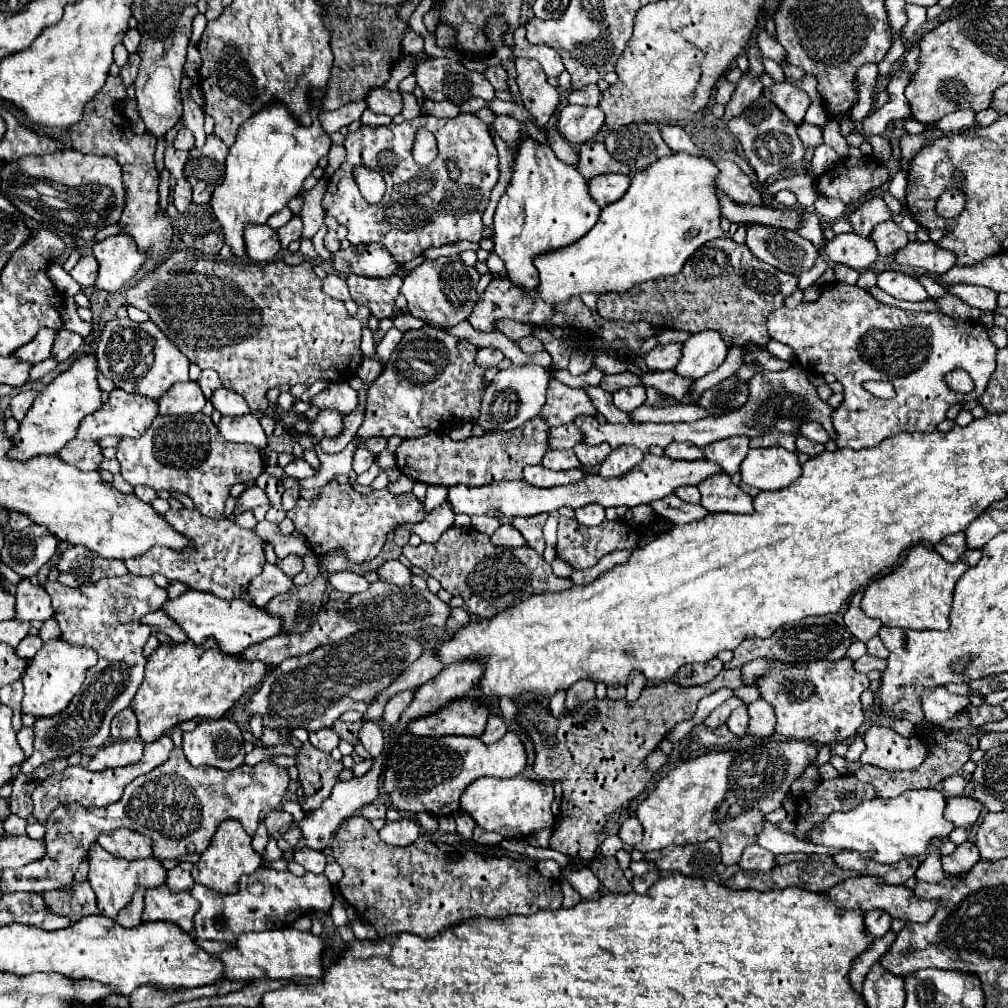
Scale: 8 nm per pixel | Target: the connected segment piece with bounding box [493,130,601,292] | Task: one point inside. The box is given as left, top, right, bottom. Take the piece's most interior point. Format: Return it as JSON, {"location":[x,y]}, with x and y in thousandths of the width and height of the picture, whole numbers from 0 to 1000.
{"location":[542,204]}

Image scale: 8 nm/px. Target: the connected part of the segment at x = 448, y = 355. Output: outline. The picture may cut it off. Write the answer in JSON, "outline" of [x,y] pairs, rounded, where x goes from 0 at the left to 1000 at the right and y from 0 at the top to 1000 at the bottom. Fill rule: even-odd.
{"outline":[[[420,323],[416,327],[402,329],[380,371],[366,385],[362,417],[352,435],[336,450],[322,450],[313,442],[318,466],[309,474],[297,476],[297,482],[301,486],[316,486],[334,470],[346,470],[350,466],[350,448],[356,444],[354,437],[362,438],[368,433],[416,435],[426,429],[434,429],[439,419],[473,419],[481,365],[471,363],[471,351],[473,345],[469,345],[469,341],[438,329],[436,323]]]}

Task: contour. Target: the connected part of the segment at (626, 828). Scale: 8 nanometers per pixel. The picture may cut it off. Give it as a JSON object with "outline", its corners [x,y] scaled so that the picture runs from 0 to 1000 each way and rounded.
{"outline":[[[626,810],[624,813],[620,813],[620,815],[616,817],[614,831],[616,831],[622,839],[626,839],[626,841],[630,841],[630,839],[636,835],[636,831],[638,831],[638,821],[636,821],[636,817],[634,817],[634,813],[632,813],[630,810]]]}

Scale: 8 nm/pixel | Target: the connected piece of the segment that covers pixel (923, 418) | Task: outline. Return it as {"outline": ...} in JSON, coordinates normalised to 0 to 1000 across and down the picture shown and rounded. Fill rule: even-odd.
{"outline":[[[822,280],[811,300],[795,300],[791,306],[773,306],[763,313],[761,327],[767,337],[773,337],[785,343],[791,351],[793,361],[799,367],[809,367],[813,371],[824,369],[838,385],[838,397],[826,409],[826,425],[832,431],[830,442],[838,444],[864,444],[876,438],[880,433],[894,429],[928,429],[930,421],[938,417],[941,403],[949,399],[959,399],[971,395],[987,365],[989,345],[981,337],[980,325],[973,320],[955,321],[934,310],[906,310],[900,312],[892,306],[870,300],[860,288],[836,280]],[[955,365],[963,371],[967,385],[961,391],[943,389],[938,379],[938,371],[943,367]],[[860,377],[878,377],[884,379],[890,393],[886,397],[874,397],[866,391],[860,391],[856,379]]]}

